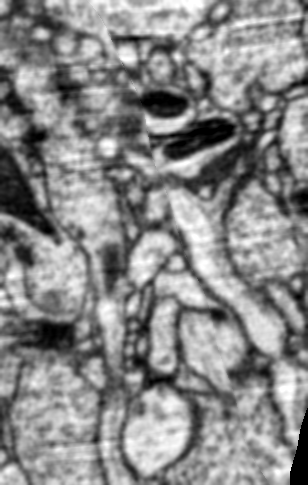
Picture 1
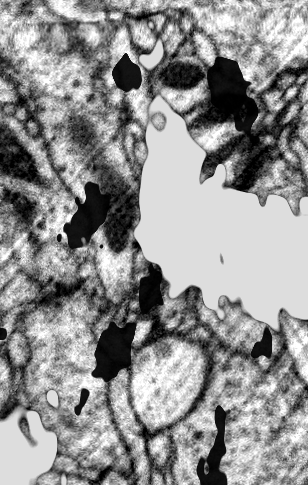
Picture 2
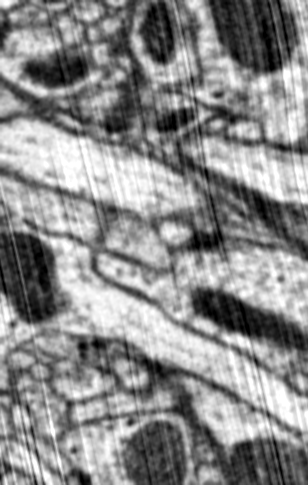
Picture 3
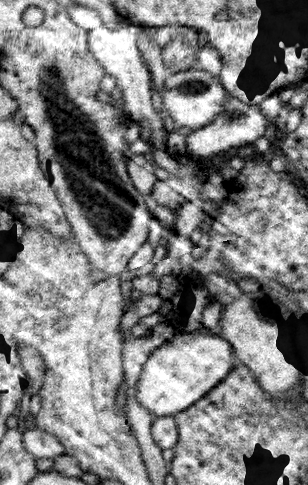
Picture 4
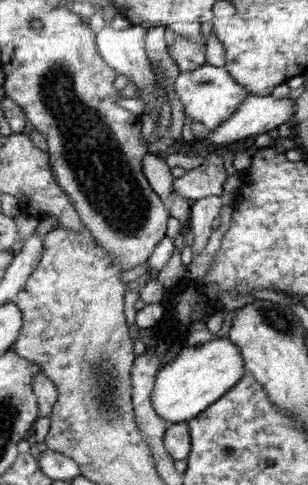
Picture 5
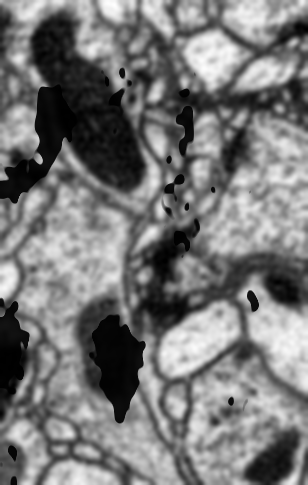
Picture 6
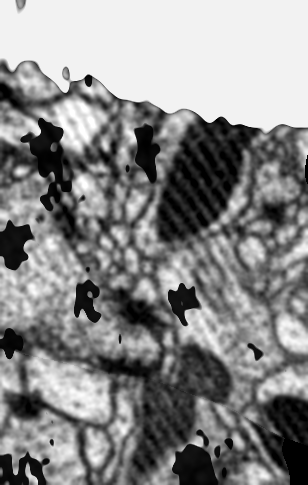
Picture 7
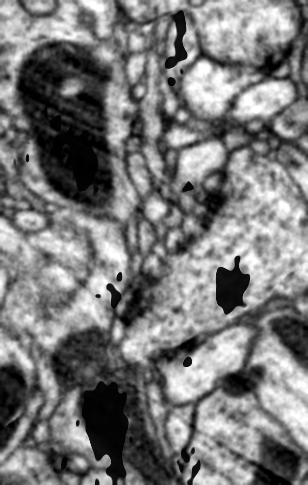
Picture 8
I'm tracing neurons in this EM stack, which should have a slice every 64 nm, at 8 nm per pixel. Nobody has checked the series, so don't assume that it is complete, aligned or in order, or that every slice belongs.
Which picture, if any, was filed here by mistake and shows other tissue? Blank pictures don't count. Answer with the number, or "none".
3

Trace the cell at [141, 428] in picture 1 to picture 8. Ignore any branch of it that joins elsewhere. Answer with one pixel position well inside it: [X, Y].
[207, 367]

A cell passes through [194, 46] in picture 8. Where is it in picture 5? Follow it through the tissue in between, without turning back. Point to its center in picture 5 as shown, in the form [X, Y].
[190, 55]

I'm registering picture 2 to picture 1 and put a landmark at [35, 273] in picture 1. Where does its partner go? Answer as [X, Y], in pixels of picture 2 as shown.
[40, 233]

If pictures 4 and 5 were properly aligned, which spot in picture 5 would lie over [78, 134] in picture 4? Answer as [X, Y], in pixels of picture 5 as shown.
[90, 139]

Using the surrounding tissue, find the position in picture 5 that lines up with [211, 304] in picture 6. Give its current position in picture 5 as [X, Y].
[214, 343]

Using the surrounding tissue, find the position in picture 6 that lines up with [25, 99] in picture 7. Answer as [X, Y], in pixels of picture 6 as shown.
[272, 35]

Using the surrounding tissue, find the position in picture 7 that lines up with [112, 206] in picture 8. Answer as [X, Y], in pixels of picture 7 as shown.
[164, 233]

